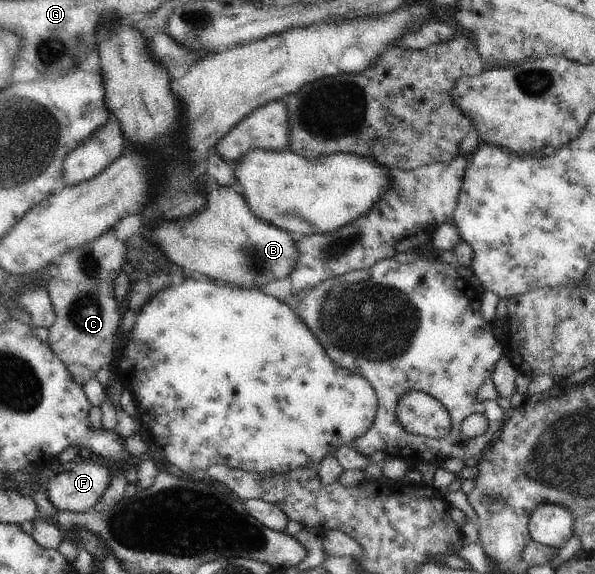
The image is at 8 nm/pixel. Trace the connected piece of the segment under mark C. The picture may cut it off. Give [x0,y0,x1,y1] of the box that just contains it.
[45,230,126,386]

